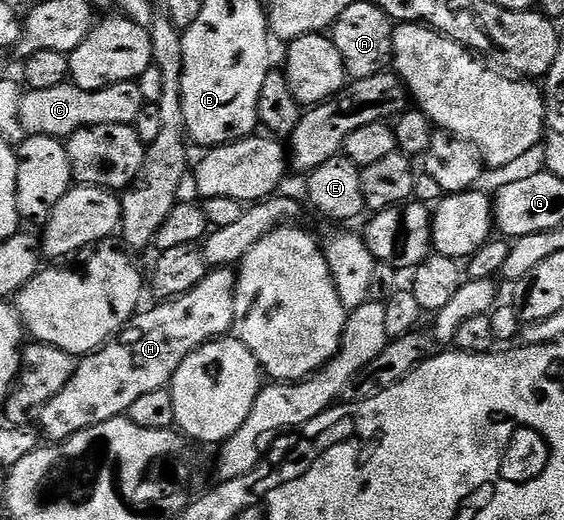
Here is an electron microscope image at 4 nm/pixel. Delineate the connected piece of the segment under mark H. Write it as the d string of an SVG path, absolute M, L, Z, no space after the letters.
M215 267L208 272L205 279L193 291L175 298L173 301L155 303L155 306L146 313L140 311L127 322L127 325L114 339L96 349L93 353L88 353L78 358L73 379L65 383L65 387L45 407L39 412L38 428L42 436L48 442L58 443L93 427L97 423L105 423L114 417L122 417L133 407L141 395L148 391L166 389L170 386L173 375L181 363L193 351L197 351L205 343L218 341L220 337L228 336L232 332L235 323L235 283L237 273L231 267Z

